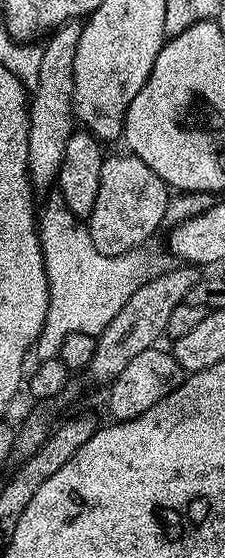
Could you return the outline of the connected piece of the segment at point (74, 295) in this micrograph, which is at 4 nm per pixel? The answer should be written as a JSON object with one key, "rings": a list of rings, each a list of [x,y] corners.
{"rings":[[[51,193],[43,207],[41,203],[37,230],[49,293],[45,325],[33,348],[34,358],[42,361],[56,358],[65,337],[73,333],[89,333],[98,337],[138,287],[152,279],[153,269],[150,257],[139,255],[143,253],[138,250],[130,251],[128,255],[98,254],[86,226],[77,221],[77,216],[58,193]]]}

